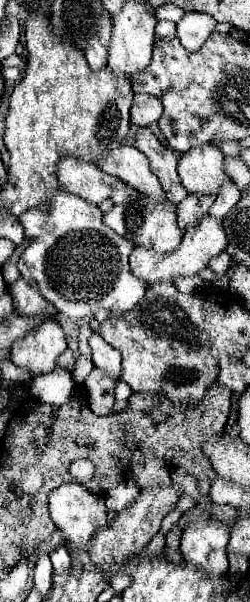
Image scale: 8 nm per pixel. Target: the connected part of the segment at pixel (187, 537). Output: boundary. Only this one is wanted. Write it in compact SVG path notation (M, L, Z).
M221 522L195 524L183 530L181 536L181 554L185 562L197 566L199 570L211 576L227 574L227 542L229 528Z

